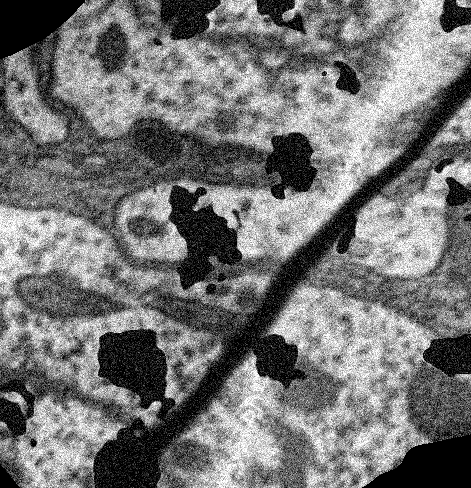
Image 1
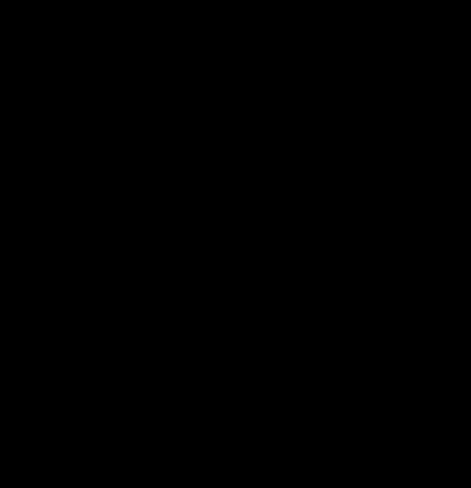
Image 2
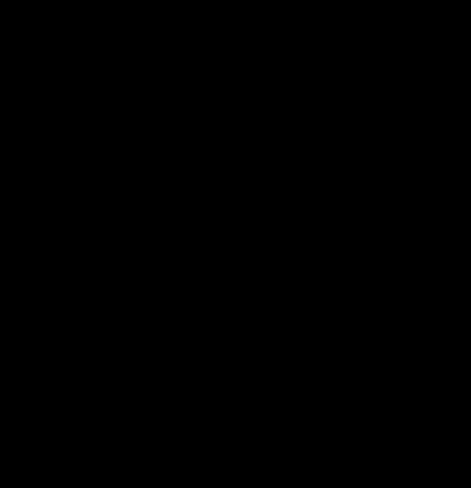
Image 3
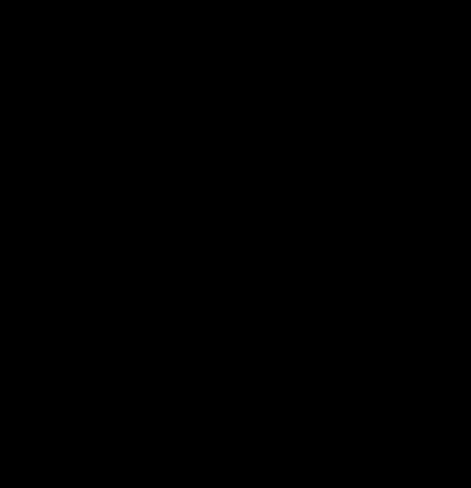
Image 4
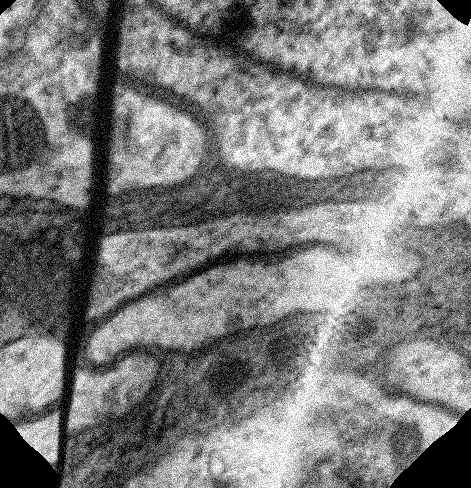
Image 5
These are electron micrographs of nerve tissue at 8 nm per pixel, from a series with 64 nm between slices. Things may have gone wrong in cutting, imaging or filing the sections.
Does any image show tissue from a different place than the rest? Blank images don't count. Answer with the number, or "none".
none

